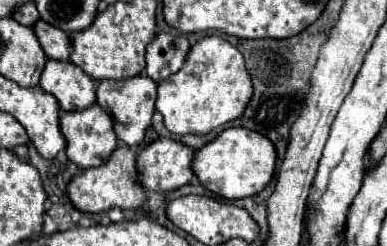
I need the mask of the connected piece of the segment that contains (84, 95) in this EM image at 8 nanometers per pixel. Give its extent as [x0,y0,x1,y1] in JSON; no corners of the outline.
[39,60,95,112]

